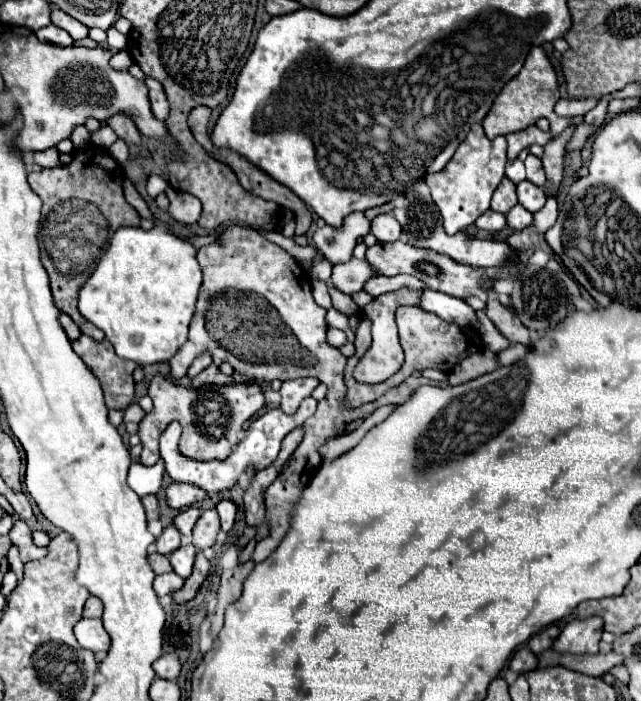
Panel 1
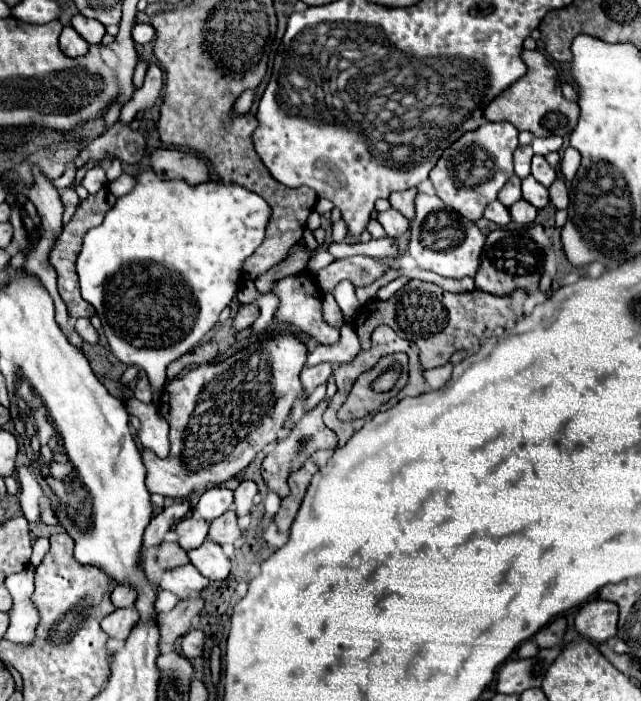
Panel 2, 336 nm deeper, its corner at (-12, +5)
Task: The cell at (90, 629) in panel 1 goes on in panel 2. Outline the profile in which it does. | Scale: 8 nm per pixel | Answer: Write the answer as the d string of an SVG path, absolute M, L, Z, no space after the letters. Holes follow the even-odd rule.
M126 607L126 609L116 609L114 613L106 615L102 619L102 629L116 639L126 639L128 633L132 631L132 627L140 621L140 615L134 607Z

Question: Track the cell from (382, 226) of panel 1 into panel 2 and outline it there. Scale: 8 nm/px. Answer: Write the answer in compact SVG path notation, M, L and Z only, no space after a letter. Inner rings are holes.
M388 209L384 213L378 213L378 221L386 229L388 237L400 237L400 233L406 233L410 227L408 219L402 213L398 213L396 209Z

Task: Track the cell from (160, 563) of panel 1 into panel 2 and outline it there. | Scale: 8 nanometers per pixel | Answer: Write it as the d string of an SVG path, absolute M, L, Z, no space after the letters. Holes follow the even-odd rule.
M162 543L156 555L156 561L160 569L174 569L174 567L190 563L188 553L178 543Z

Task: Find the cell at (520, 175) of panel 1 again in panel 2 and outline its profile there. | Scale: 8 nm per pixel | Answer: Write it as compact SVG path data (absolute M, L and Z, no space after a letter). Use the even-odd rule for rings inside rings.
M526 145L526 147L518 147L514 151L514 171L520 179L528 177L530 175L530 159L532 159L532 147Z

